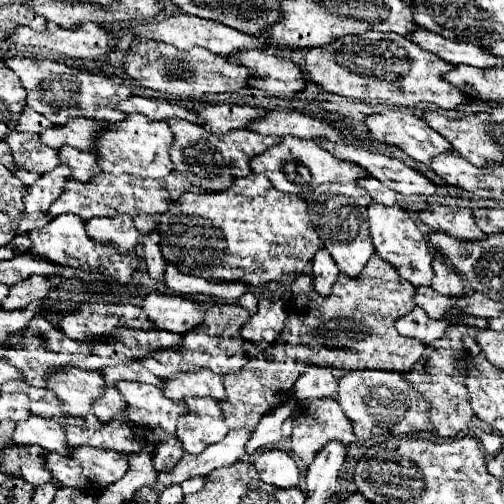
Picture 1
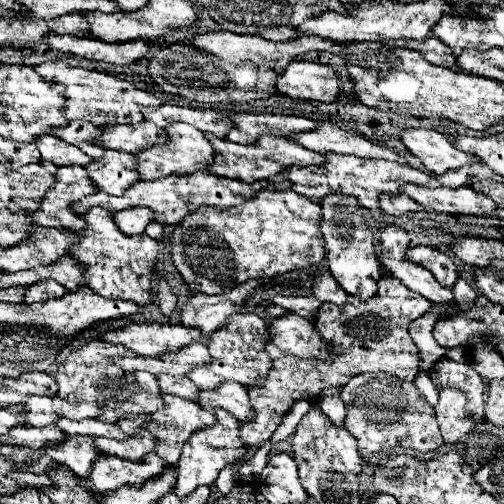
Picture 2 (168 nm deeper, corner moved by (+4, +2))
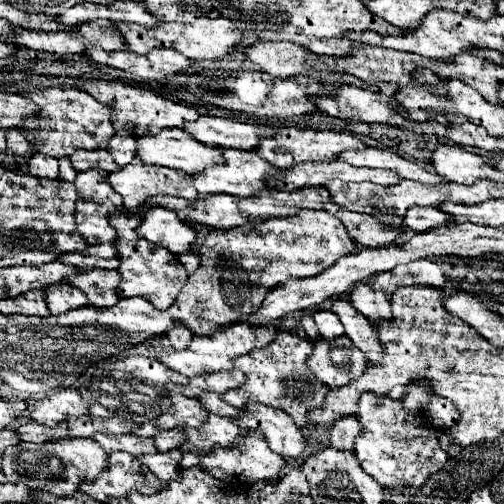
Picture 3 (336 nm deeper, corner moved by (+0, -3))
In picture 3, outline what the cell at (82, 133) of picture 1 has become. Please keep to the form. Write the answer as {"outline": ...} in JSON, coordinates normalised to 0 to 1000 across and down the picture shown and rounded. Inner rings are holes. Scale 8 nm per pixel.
{"outline":[[[321,256],[313,268],[282,268],[270,276],[270,312],[286,323],[345,331],[377,347],[405,339],[425,323],[440,323],[429,296],[401,288],[385,272],[349,256]]]}

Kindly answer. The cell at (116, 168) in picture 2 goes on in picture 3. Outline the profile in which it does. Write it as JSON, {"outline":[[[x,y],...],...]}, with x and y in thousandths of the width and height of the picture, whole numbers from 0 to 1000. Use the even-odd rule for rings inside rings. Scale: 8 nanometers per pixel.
{"outline":[[[266,319],[226,343],[214,347],[214,363],[226,371],[230,383],[242,387],[246,395],[246,411],[258,419],[270,419],[290,395],[306,391],[306,387],[345,387],[345,391],[365,391],[385,399],[393,391],[385,363],[381,363],[381,347],[369,347],[365,339],[353,335],[337,335],[337,331],[317,331],[317,327],[290,327],[282,319]]]}

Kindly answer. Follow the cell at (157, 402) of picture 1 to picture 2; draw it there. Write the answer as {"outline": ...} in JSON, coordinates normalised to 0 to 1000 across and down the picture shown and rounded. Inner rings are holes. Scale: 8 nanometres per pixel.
{"outline":[[[325,782],[325,798],[329,806],[302,821],[306,837],[294,841],[290,853],[313,869],[310,901],[341,921],[353,917],[357,893],[377,861],[425,845],[429,825],[405,813],[397,802],[353,786]]]}

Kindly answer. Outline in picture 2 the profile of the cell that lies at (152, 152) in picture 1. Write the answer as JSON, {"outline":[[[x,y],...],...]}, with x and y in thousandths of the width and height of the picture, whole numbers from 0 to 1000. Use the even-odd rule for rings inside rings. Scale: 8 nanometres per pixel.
{"outline":[[[349,242],[345,250],[329,254],[329,266],[333,266],[333,278],[325,286],[302,290],[302,294],[270,306],[278,353],[310,357],[310,353],[337,349],[337,345],[373,349],[373,345],[385,345],[385,341],[409,341],[409,333],[425,321],[425,290],[417,290],[409,270],[397,258],[389,258],[385,250]]]}

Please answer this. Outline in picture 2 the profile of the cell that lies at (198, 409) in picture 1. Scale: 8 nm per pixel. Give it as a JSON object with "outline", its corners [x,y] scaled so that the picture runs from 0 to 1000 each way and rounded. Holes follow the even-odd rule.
{"outline":[[[433,813],[429,817],[429,845],[421,849],[409,849],[409,853],[393,853],[377,865],[377,873],[369,877],[369,885],[361,889],[361,905],[349,921],[353,929],[353,952],[349,952],[349,980],[357,988],[373,984],[389,964],[417,964],[425,960],[425,952],[433,948],[437,933],[456,925],[456,921],[468,921],[468,917],[480,917],[484,905],[492,901],[496,885],[488,885],[476,865],[472,865],[472,829],[464,829],[456,817],[448,813]]]}

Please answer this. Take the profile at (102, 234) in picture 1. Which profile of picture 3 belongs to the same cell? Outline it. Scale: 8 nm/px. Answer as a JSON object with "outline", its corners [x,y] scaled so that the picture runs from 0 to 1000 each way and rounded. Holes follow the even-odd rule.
{"outline":[[[302,411],[302,419],[282,431],[270,462],[341,502],[365,502],[381,482],[389,482],[385,454],[325,411]]]}

